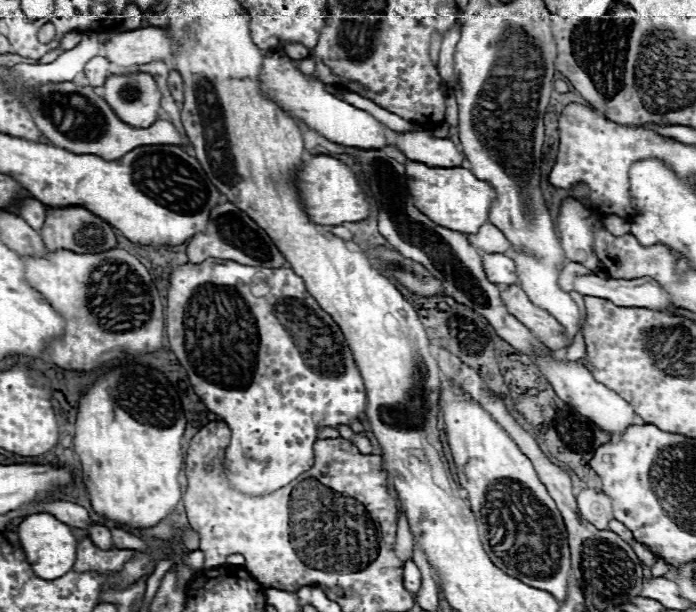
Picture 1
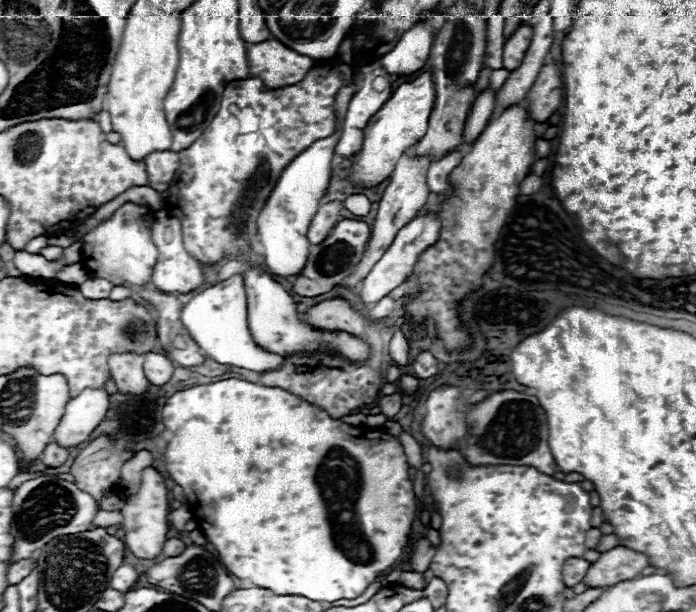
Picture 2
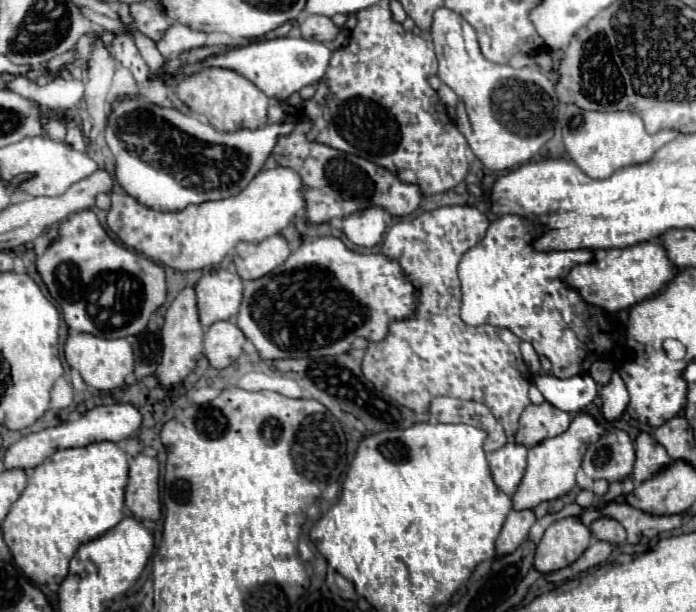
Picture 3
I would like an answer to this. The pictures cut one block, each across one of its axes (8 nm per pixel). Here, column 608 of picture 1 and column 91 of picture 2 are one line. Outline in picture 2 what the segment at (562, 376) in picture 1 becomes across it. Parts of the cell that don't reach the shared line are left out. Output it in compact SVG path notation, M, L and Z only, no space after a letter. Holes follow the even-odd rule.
M86 388L76 398L66 404L66 412L54 430L52 440L62 444L62 448L70 450L78 444L86 442L88 436L96 430L96 426L104 420L110 400L106 390Z

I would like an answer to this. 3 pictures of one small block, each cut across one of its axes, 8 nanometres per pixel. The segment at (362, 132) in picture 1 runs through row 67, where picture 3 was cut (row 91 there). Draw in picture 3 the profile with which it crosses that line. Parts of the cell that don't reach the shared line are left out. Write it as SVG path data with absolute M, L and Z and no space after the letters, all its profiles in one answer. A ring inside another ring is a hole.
M276 38L270 42L254 42L250 46L240 46L238 50L230 50L230 54L222 54L222 58L210 58L206 62L208 66L220 66L230 68L250 82L254 82L268 98L276 98L280 102L286 102L290 94L298 92L300 88L308 84L316 84L330 60L330 50L326 44L316 40L304 40L304 38Z

